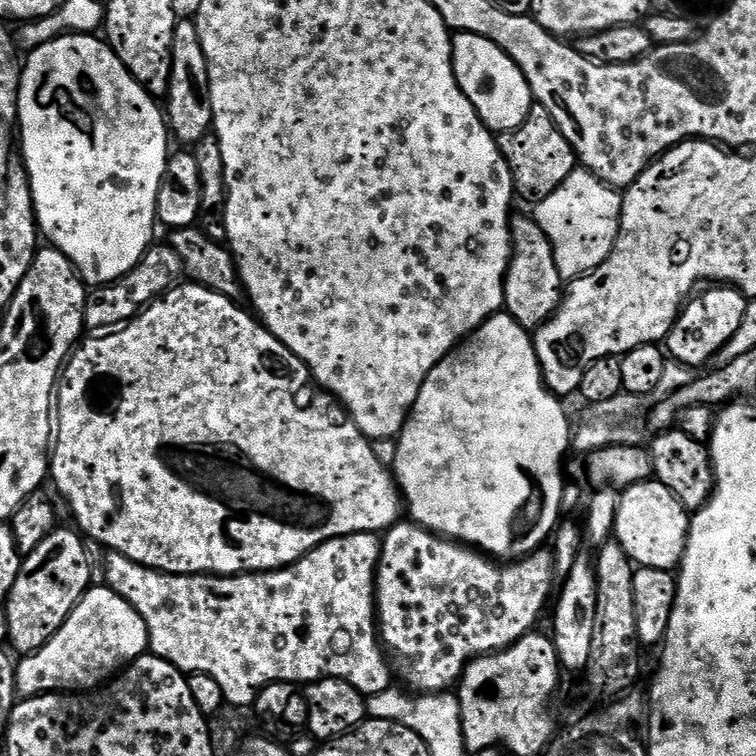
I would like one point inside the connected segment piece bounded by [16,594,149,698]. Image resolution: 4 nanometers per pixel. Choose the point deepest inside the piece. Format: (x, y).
(116, 635)

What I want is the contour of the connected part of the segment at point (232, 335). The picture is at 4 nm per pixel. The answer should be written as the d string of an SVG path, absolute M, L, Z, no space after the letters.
M181 282L181 283L179 283L179 284L177 284L177 285L176 285L176 287L175 287L175 288L171 288L171 290L169 290L169 291L168 291L168 292L166 292L166 293L164 293L164 295L163 295L163 296L161 296L161 297L160 297L160 299L158 299L158 300L154 300L154 301L152 301L152 303L151 303L151 304L149 304L149 305L148 305L148 307L147 307L147 308L145 308L145 309L144 309L144 311L143 311L143 312L141 312L141 313L140 313L140 315L139 315L139 316L137 316L137 317L136 317L136 319L135 319L135 320L130 320L130 321L128 321L128 323L127 323L127 324L125 324L125 325L123 325L123 327L121 327L121 328L120 328L120 329L119 329L119 330L112 330L112 331L109 331L109 332L112 332L112 333L110 333L110 334L109 334L109 336L96 336L96 337L94 337L94 338L93 338L93 340L88 340L88 341L86 341L86 340L87 340L87 339L85 339L85 340L84 340L84 341L83 341L83 343L81 343L81 344L80 344L80 345L79 345L79 347L77 347L77 348L76 348L76 349L75 349L75 351L73 351L73 353L72 353L72 355L71 355L71 356L69 356L69 358L68 358L68 362L67 362L67 364L65 364L65 365L64 365L64 367L63 367L63 369L62 369L62 375L61 375L61 377L60 377L60 379L59 379L59 381L58 381L58 395L57 395L57 396L56 396L56 397L55 397L55 400L54 400L54 449L53 449L53 452L52 452L52 453L51 453L51 456L50 456L50 480L51 480L51 483L53 483L53 482L54 482L54 483L56 483L56 488L57 488L57 490L58 490L58 491L60 491L60 492L61 492L61 494L62 494L62 495L64 495L64 496L65 496L65 498L66 498L66 499L68 499L68 504L69 504L69 506L70 506L70 507L72 507L72 512L73 512L73 514L74 514L74 515L76 515L76 520L77 520L77 522L78 522L78 523L80 523L80 525L78 525L78 528L79 528L79 531L80 531L80 532L81 532L81 533L83 533L83 535L85 535L85 536L90 536L90 537L92 537L92 538L93 538L93 539L95 539L95 540L96 540L96 541L97 541L97 542L99 542L99 543L100 543L100 544L101 544L101 545L103 545L103 547L104 547L104 548L105 548L105 549L108 549L108 550L115 550L115 551L117 551L117 552L120 552L120 553L121 553L121 554L122 554L122 555L124 555L124 556L125 556L125 557L126 557L126 558L128 558L128 559L132 559L132 560L133 560L133 561L134 561L134 562L135 562L135 563L138 563L138 564L140 564L140 565L141 565L141 566L147 566L147 564L150 564L150 565L151 565L151 566L152 566L152 567L154 567L154 568L162 568L162 569L163 569L163 570L164 570L164 571L166 571L166 572L176 572L176 573L172 573L172 574L177 574L177 575L178 575L178 576L179 576L179 577L181 577L181 576L240 576L240 575L242 575L242 574L243 574L243 573L244 573L244 572L275 572L275 571L276 571L276 569L277 569L277 568L287 568L287 567L288 567L288 565L290 565L290 564L293 564L293 563L294 563L294 562L298 562L298 561L299 561L299 560L301 560L301 559L302 559L302 558L303 558L303 557L304 557L304 555L305 555L305 554L307 554L307 552L312 552L312 551L313 551L313 550L314 550L314 549L315 549L315 548L317 548L317 547L318 547L318 546L322 546L322 545L323 545L323 544L325 544L325 543L326 543L326 542L330 542L330 541L331 541L331 540L333 540L333 539L334 539L334 538L342 538L342 537L343 537L343 536L349 536L349 535L350 535L350 534L358 534L358 533L359 533L359 532L375 532L375 533L377 533L377 534L380 534L380 533L383 533L383 532L384 532L384 531L385 531L385 530L387 530L387 529L389 529L389 528L391 528L391 527L392 527L392 525L393 525L393 524L395 524L395 523L397 523L397 521L399 521L399 520L400 520L400 519L401 519L401 516L402 516L402 495L401 495L401 491L400 491L400 489L399 489L399 487L398 487L398 485L397 485L397 482L396 482L396 477L395 477L395 475L393 475L393 473L392 473L392 472L391 472L391 471L390 471L390 468L389 468L389 465L388 465L388 468L387 468L387 466L386 466L386 465L384 465L384 464L383 464L383 462L382 462L382 461L380 461L380 456L379 456L379 454L378 454L378 453L376 453L376 452L375 452L375 450L374 450L374 449L372 449L372 448L375 448L375 447L374 447L374 444L373 444L373 441L371 441L371 440L369 440L369 439L368 439L368 437L366 437L366 436L364 436L364 434L363 434L363 432L362 432L362 430L361 430L361 429L360 429L360 427L359 427L359 426L357 426L357 424L355 424L355 423L354 423L354 421L352 421L352 415L350 415L350 414L349 414L349 413L348 413L348 410L347 410L347 408L345 408L345 407L344 407L344 405L343 405L343 404L341 404L341 403L340 403L340 401L339 401L339 400L337 400L337 399L336 399L336 397L335 397L335 396L333 396L333 395L331 395L331 394L320 394L320 395L322 395L322 396L316 396L316 397L314 397L314 398L313 398L313 400L312 400L312 401L310 401L310 402L309 402L309 404L308 404L308 405L306 405L306 406L305 406L305 408L304 408L304 396L303 396L303 394L302 394L302 393L300 393L300 391L302 391L302 390L303 390L303 388L304 388L304 387L306 387L306 386L307 386L307 384L308 384L308 380L309 380L309 382L310 382L310 373L309 373L309 370L308 370L308 368L307 368L307 367L306 367L306 366L305 366L305 365L304 365L304 363L303 363L303 362L302 362L302 358L298 358L298 357L297 357L297 356L296 356L296 355L294 355L294 353L292 353L292 352L291 352L291 350L290 350L290 349L288 349L288 348L287 348L287 346L286 346L286 345L284 345L284 343L283 343L283 342L281 342L281 340L279 340L279 339L278 339L278 338L274 338L274 334L273 334L273 333L272 333L272 332L271 332L271 330L270 330L270 329L269 329L269 328L265 328L265 327L264 327L264 325L263 325L263 324L261 324L261 323L260 323L260 321L259 321L259 319L257 319L257 317L256 317L256 316L255 316L255 315L253 315L253 313L252 313L252 312L251 312L251 311L249 311L249 309L248 309L248 308L247 308L247 307L245 307L245 308L246 308L246 309L244 309L244 308L239 308L239 306L238 306L238 305L236 305L236 304L235 304L235 303L236 303L236 302L237 302L237 301L236 301L236 300L235 300L235 299L233 299L233 297L231 297L231 296L223 296L223 294L221 294L221 293L220 293L220 292L216 292L216 291L214 291L214 290L213 290L213 289L212 289L212 288L208 288L208 287L207 287L207 286L206 286L206 285L205 285L205 284L197 284L197 283L195 283L195 282Z

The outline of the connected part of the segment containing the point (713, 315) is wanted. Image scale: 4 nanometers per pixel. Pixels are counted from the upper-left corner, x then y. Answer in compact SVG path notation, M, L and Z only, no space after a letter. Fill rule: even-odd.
M708 286L703 291L693 295L681 308L676 325L666 341L667 355L689 366L707 365L718 350L722 350L722 346L726 346L726 342L738 334L738 326L742 326L742 317L746 315L749 301L737 288Z

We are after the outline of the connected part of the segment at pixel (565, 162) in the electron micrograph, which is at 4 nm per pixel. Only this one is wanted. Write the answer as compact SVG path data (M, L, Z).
M533 103L530 114L518 130L499 133L498 143L502 158L506 158L506 166L510 166L512 187L515 195L524 200L529 200L532 206L542 202L542 198L550 198L566 178L578 167L576 152L566 142L566 134L558 130L554 118L542 105Z

